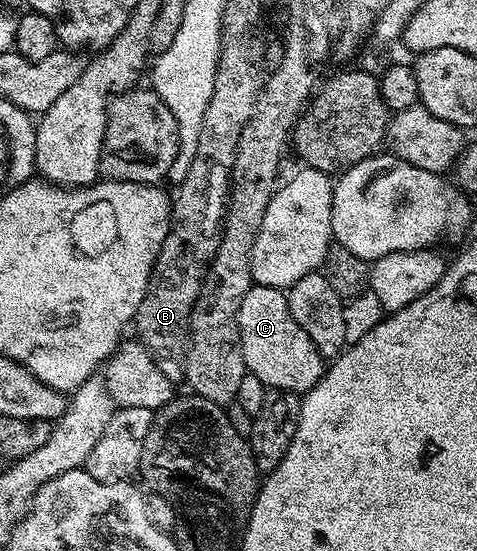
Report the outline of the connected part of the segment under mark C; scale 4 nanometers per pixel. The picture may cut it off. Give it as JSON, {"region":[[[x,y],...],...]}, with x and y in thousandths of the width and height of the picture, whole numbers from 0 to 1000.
{"region":[[[545,515],[526,519],[520,534],[512,534],[512,548],[503,548],[499,597],[516,673],[545,686],[560,706],[637,715],[671,693],[679,648],[662,635],[654,613],[646,613],[646,606],[612,577],[593,525]]]}

